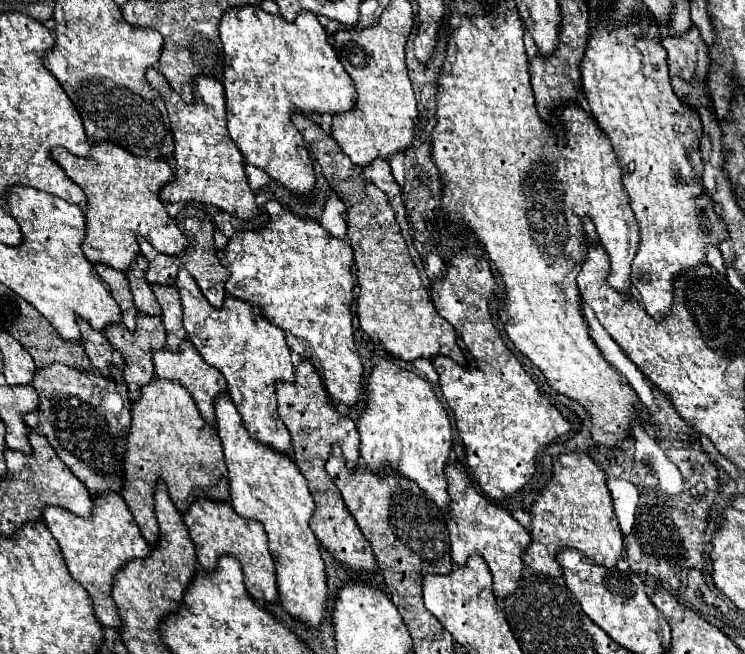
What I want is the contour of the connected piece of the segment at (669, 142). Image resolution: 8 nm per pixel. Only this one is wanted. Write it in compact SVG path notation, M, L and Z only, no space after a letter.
M597 17L591 19L591 39L587 53L581 61L581 77L583 77L583 93L589 101L591 113L597 119L599 127L609 137L615 155L623 169L623 187L629 195L629 205L635 213L635 219L641 227L641 243L637 257L631 265L631 283L637 289L645 311L655 319L663 321L673 307L673 289L675 281L693 267L701 267L707 263L707 247L719 247L719 241L727 237L727 229L723 229L723 221L715 209L711 209L711 197L703 193L703 183L695 177L689 155L695 147L701 145L701 119L699 115L687 107L671 87L667 51L661 45L661 35L657 25L651 25L645 37L641 37L639 25L609 25L601 23Z

